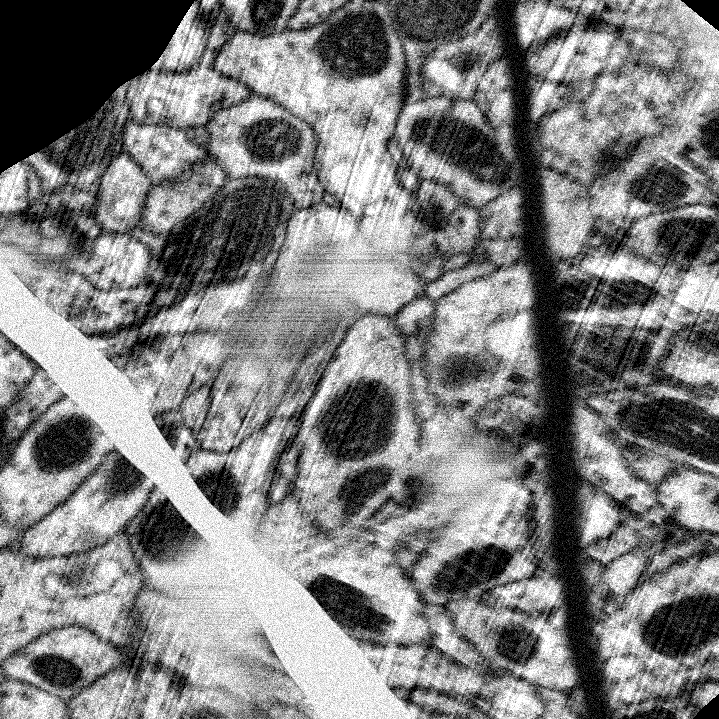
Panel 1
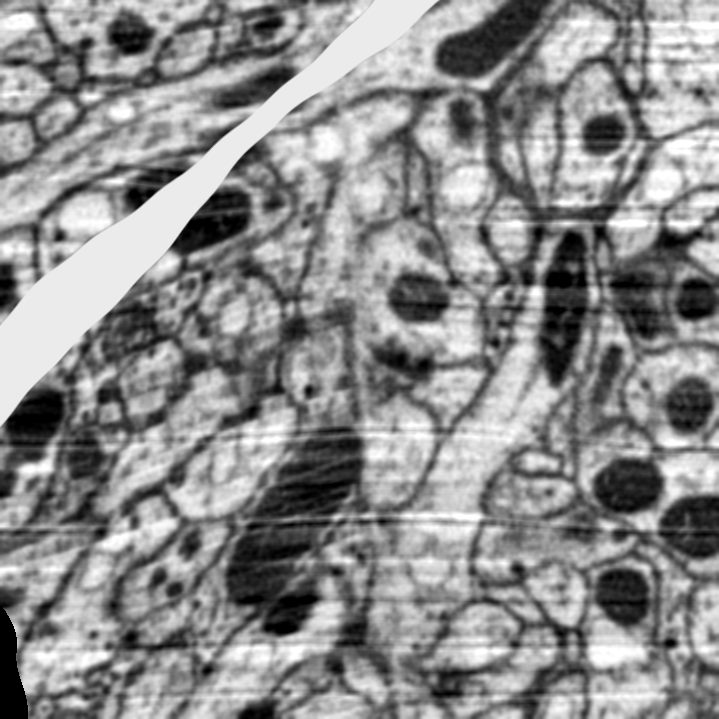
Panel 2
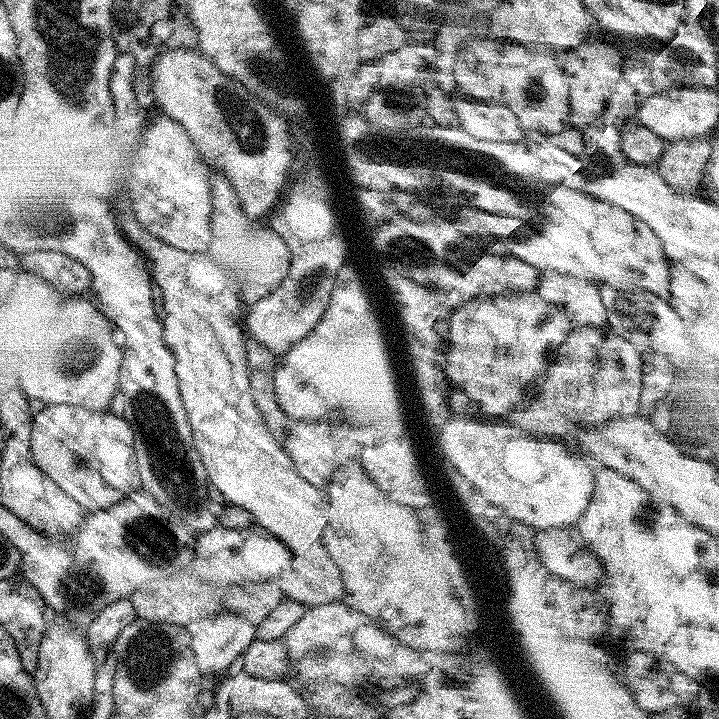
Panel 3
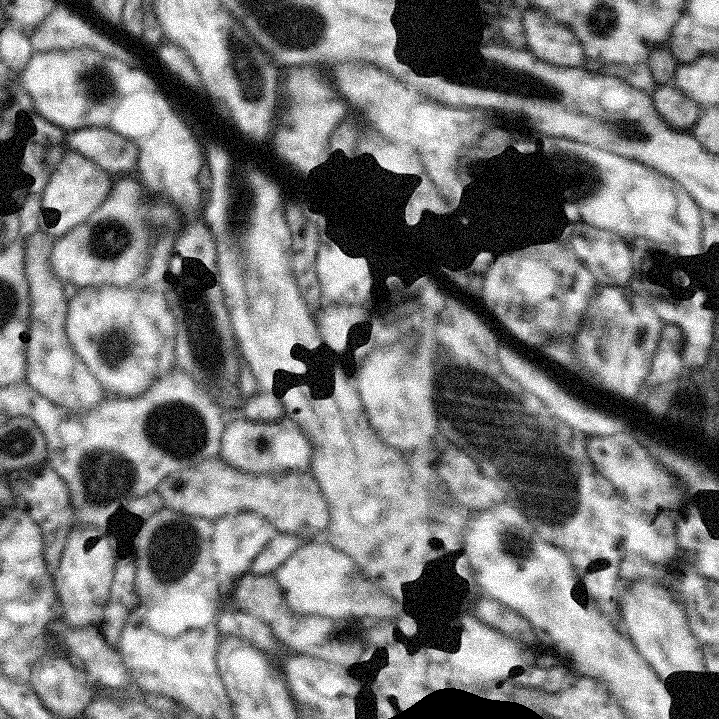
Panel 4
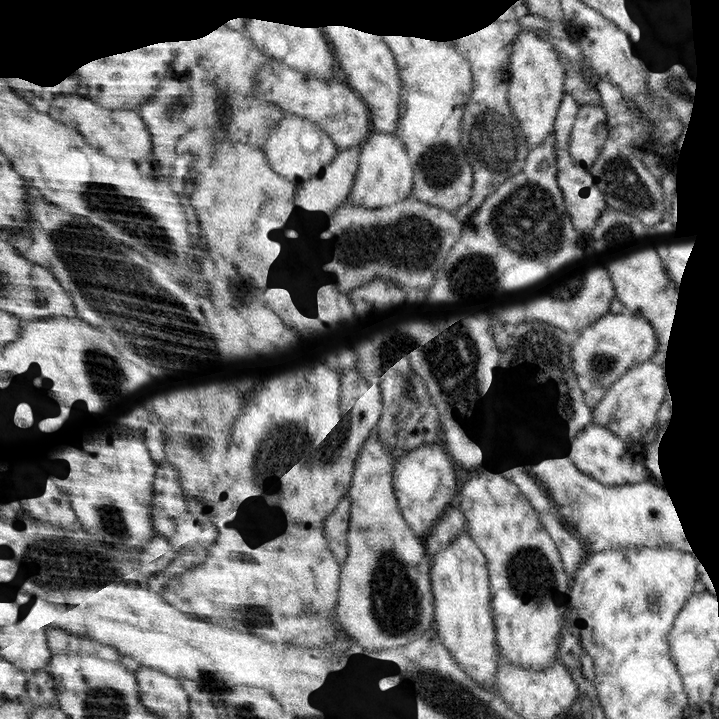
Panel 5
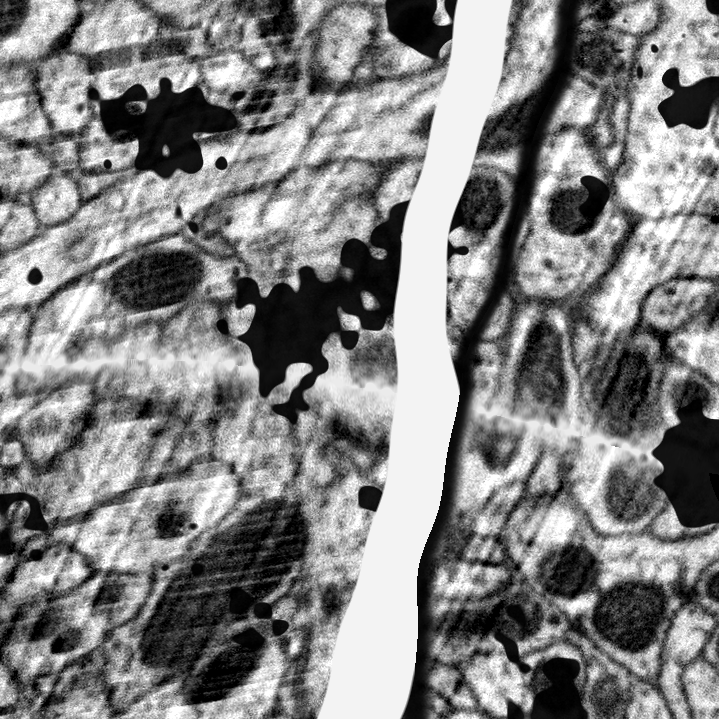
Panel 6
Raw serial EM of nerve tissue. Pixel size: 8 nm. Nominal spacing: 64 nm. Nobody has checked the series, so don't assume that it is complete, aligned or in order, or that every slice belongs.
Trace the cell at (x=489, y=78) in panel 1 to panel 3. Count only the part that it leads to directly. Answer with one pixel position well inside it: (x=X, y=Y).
(x=218, y=640)

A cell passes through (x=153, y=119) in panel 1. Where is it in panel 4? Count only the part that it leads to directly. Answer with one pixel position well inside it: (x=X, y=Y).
(x=50, y=367)

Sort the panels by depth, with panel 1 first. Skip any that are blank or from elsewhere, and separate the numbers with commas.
1, 5, 6, 2, 4, 3

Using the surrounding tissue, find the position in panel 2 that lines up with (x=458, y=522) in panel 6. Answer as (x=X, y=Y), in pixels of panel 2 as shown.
(x=521, y=436)

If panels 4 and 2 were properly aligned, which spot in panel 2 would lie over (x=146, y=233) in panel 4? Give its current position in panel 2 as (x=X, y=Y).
(x=652, y=296)

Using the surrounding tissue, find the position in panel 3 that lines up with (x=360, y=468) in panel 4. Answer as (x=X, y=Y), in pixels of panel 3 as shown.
(x=368, y=529)

